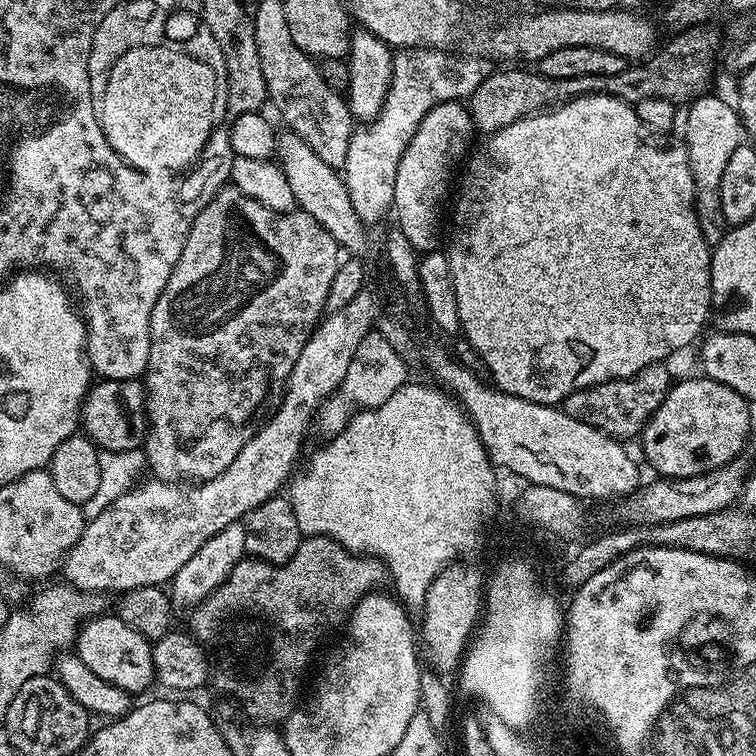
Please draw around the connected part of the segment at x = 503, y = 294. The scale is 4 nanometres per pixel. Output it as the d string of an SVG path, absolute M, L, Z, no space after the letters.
M597 94L579 96L546 112L535 112L522 118L491 133L485 139L488 141L471 153L458 180L460 197L455 197L456 213L452 212L450 216L452 237L448 240L446 255L450 262L454 294L458 298L460 332L463 339L474 346L480 360L489 368L491 383L501 392L535 404L556 406L571 392L607 380L621 380L646 366L667 361L667 356L682 351L687 344L695 345L705 331L704 323L709 323L712 311L712 248L706 238L702 238L702 230L698 230L696 191L688 152L682 146L655 148L644 141L644 135L646 129L633 105L613 96Z

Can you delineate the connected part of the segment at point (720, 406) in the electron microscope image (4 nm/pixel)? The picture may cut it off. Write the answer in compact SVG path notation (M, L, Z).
M697 375L697 380L684 380L673 383L669 388L666 398L662 402L662 406L658 406L658 410L654 410L654 414L649 418L648 423L645 424L642 433L642 441L644 440L644 456L648 459L650 467L656 471L655 475L660 478L667 478L669 480L690 478L694 475L706 474L708 471L713 471L715 468L724 467L732 460L737 459L741 455L744 443L748 440L748 431L752 428L752 412L749 401L742 398L742 394L734 394L734 390L730 390L730 386L722 386L722 382L714 382L708 379L707 376Z

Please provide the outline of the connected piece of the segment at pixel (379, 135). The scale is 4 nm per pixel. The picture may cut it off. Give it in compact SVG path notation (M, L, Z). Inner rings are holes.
M421 46L419 48L405 48L397 51L393 58L393 76L389 92L382 102L381 110L376 117L357 127L350 138L350 150L346 150L346 162L342 169L342 179L346 190L350 194L350 203L354 206L354 214L366 226L376 224L384 215L393 211L395 174L406 146L418 130L419 123L425 118L428 111L433 110L440 103L451 100L463 101L471 97L472 92L490 74L489 61L476 56L452 56L451 51L441 50L435 46Z

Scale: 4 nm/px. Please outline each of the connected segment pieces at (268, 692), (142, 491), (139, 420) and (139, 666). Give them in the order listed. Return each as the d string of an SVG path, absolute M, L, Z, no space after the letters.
M309 536L301 539L298 550L285 564L268 564L265 560L245 558L230 570L226 582L218 586L197 608L191 609L190 632L201 645L213 644L225 648L220 661L214 664L214 682L224 696L233 696L244 704L244 712L252 722L283 722L294 711L296 695L300 692L300 679L327 632L347 621L353 606L363 596L375 592L386 580L382 560L375 556L358 556L347 552L329 536Z
M365 290L356 295L354 302L346 302L346 306L321 319L306 346L302 346L294 370L290 370L279 406L254 438L242 446L238 458L218 478L193 484L152 478L149 484L141 483L110 502L98 518L85 523L78 542L68 550L62 565L63 579L73 588L101 594L167 585L214 534L243 521L259 504L277 495L293 475L292 467L308 427L313 427L320 403L340 387L362 338L375 329L381 315L379 294Z
M97 379L84 396L79 427L83 435L105 452L135 452L143 449L148 436L148 401L143 383L139 379Z
M101 614L80 625L74 652L83 664L98 674L98 678L106 678L106 682L118 686L123 692L135 694L146 691L156 680L152 645L153 641L138 634L138 630L130 630L130 626L126 626L119 616Z

